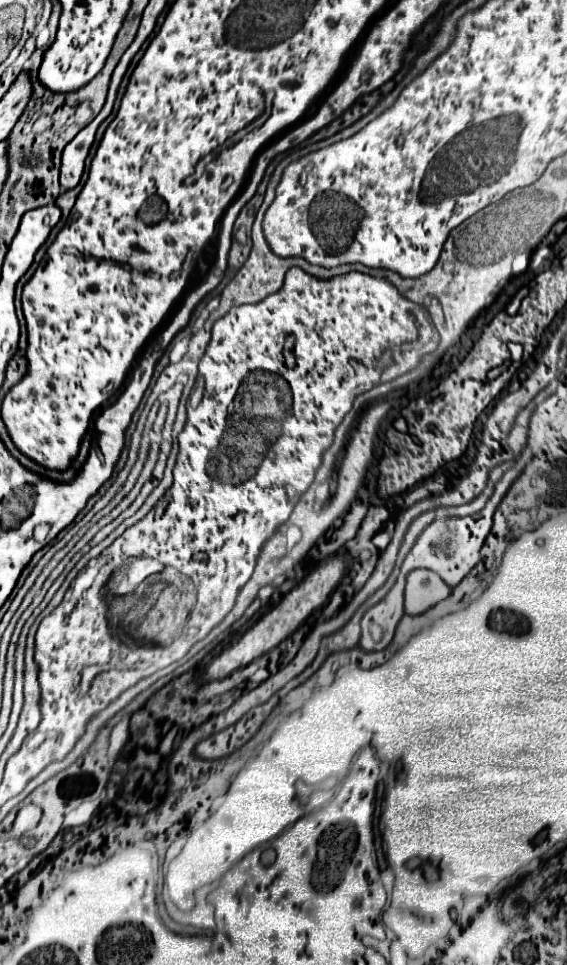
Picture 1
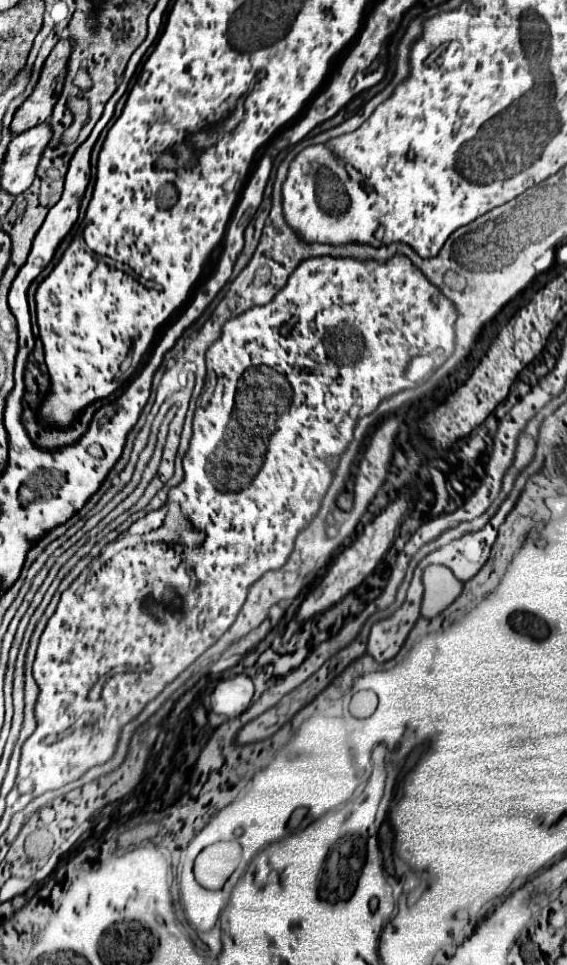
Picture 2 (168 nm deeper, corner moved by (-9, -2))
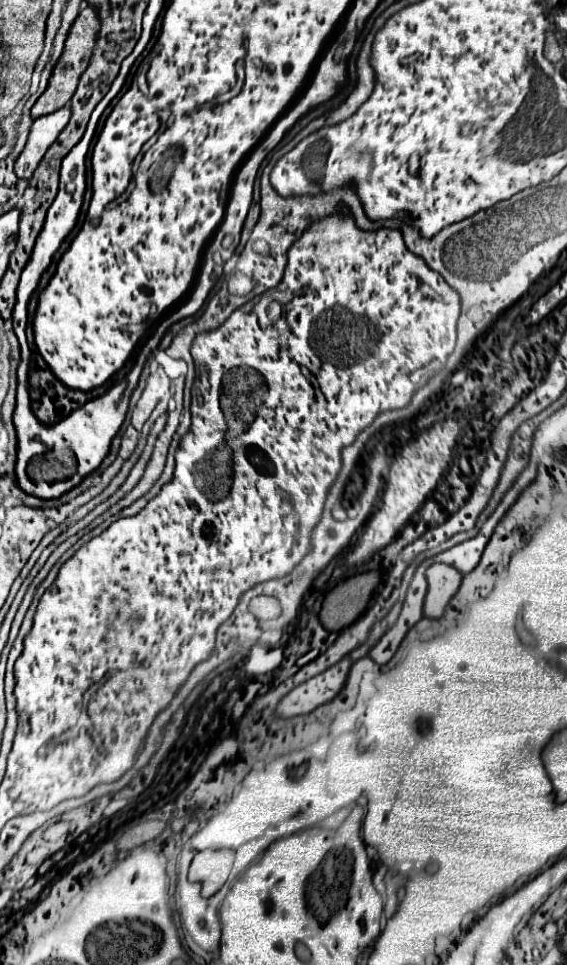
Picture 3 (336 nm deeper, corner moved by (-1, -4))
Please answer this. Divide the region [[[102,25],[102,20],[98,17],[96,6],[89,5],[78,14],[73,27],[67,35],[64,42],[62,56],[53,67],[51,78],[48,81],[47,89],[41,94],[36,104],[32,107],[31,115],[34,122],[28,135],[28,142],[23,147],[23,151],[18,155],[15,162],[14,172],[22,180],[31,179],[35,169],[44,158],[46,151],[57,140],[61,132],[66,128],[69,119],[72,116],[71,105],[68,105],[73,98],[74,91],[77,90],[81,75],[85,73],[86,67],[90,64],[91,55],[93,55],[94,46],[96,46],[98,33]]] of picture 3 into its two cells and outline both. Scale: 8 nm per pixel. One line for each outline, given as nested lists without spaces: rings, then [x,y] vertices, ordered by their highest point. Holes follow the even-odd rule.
[[[94,5],[87,6],[87,8],[78,14],[64,42],[62,56],[53,67],[47,89],[41,94],[36,104],[30,110],[33,119],[45,114],[51,114],[51,112],[59,110],[62,106],[68,105],[70,99],[73,98],[74,91],[77,90],[81,75],[85,73],[86,67],[90,64],[90,58],[93,55],[93,49],[96,46],[101,25],[102,20],[98,17],[98,10]]]
[[[66,105],[34,120],[28,133],[28,142],[15,162],[14,172],[18,178],[31,179],[46,151],[66,128],[71,116],[71,105]]]

